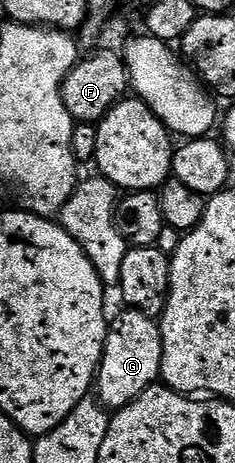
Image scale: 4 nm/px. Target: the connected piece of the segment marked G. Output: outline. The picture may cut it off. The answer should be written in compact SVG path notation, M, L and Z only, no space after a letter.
M126 308L124 312L112 318L95 382L96 400L110 411L130 405L139 395L143 395L143 391L158 384L161 375L163 339L160 324L148 313L137 309Z

